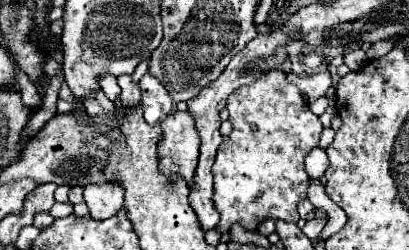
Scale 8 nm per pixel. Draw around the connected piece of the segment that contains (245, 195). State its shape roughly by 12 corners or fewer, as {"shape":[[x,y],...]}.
{"shape":[[279,68],[231,92],[217,230],[297,222],[319,116]]}

